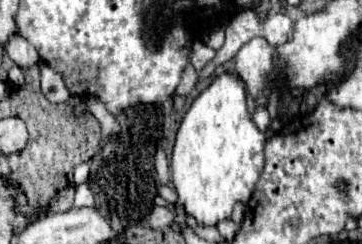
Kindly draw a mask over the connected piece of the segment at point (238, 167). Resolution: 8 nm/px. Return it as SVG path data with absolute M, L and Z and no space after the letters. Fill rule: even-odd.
M225 71L217 75L211 85L199 93L199 97L185 113L173 147L171 177L179 193L179 205L185 207L185 213L193 215L201 225L215 227L217 221L231 217L235 203L247 203L263 171L265 141L265 133L257 129L247 111L247 83L235 71Z

